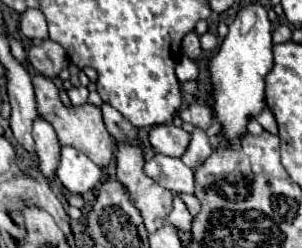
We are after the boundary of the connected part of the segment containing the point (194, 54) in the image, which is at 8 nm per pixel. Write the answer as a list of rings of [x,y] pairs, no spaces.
[[[190,32],[190,34],[184,36],[184,40],[182,40],[182,52],[184,52],[184,56],[190,58],[190,60],[196,60],[196,58],[200,56],[202,48],[200,48],[198,34],[196,34],[196,32]]]

